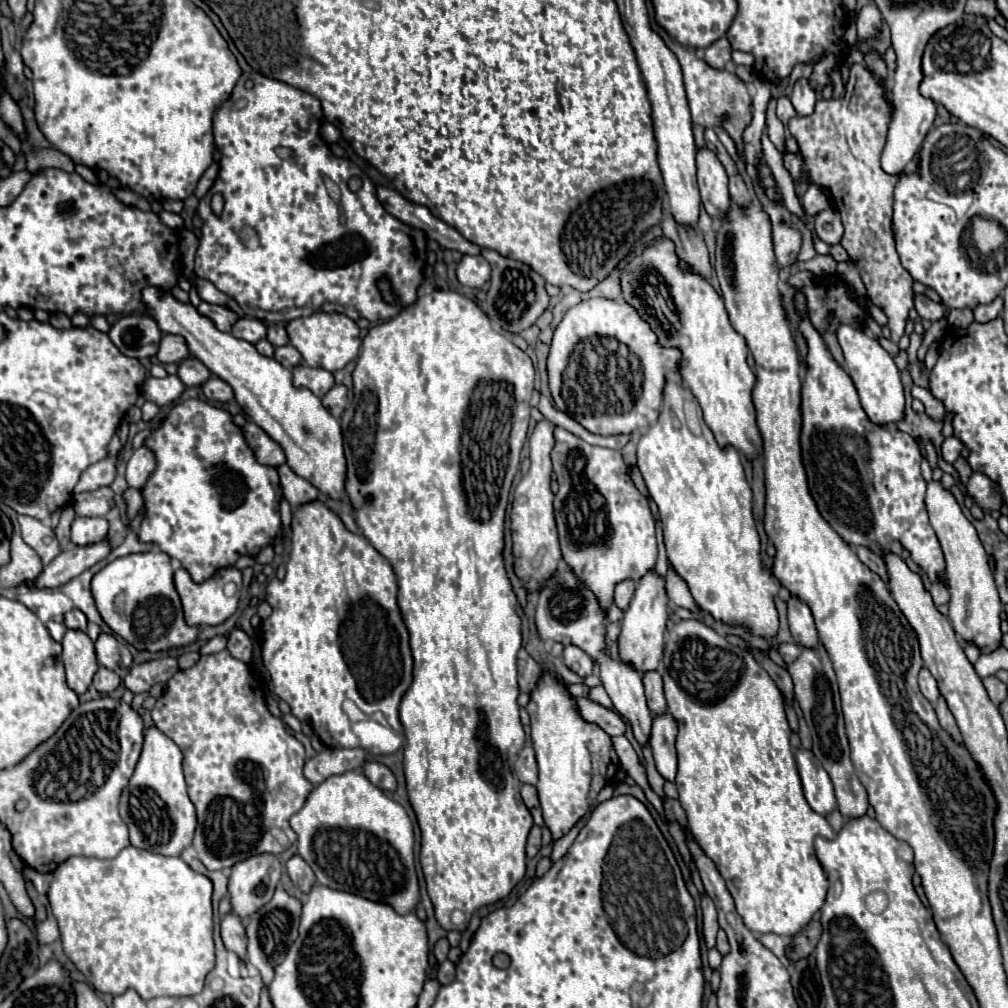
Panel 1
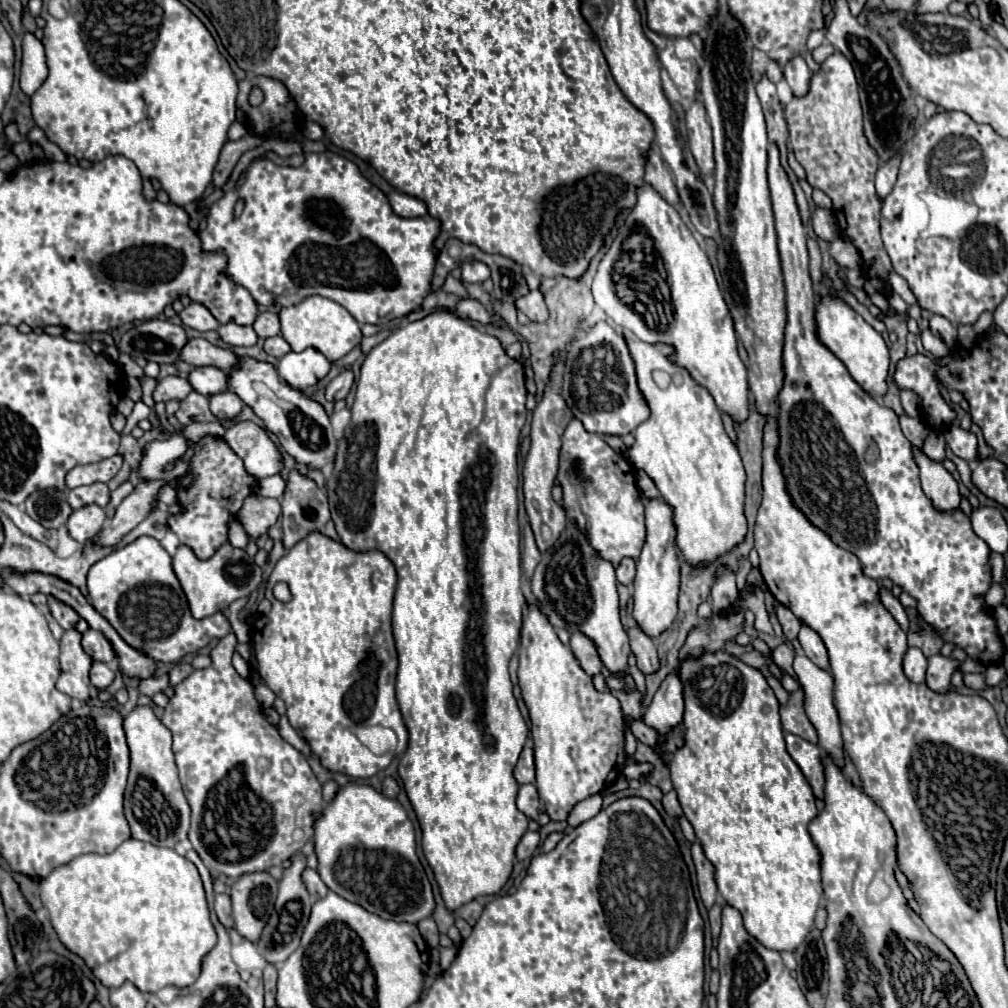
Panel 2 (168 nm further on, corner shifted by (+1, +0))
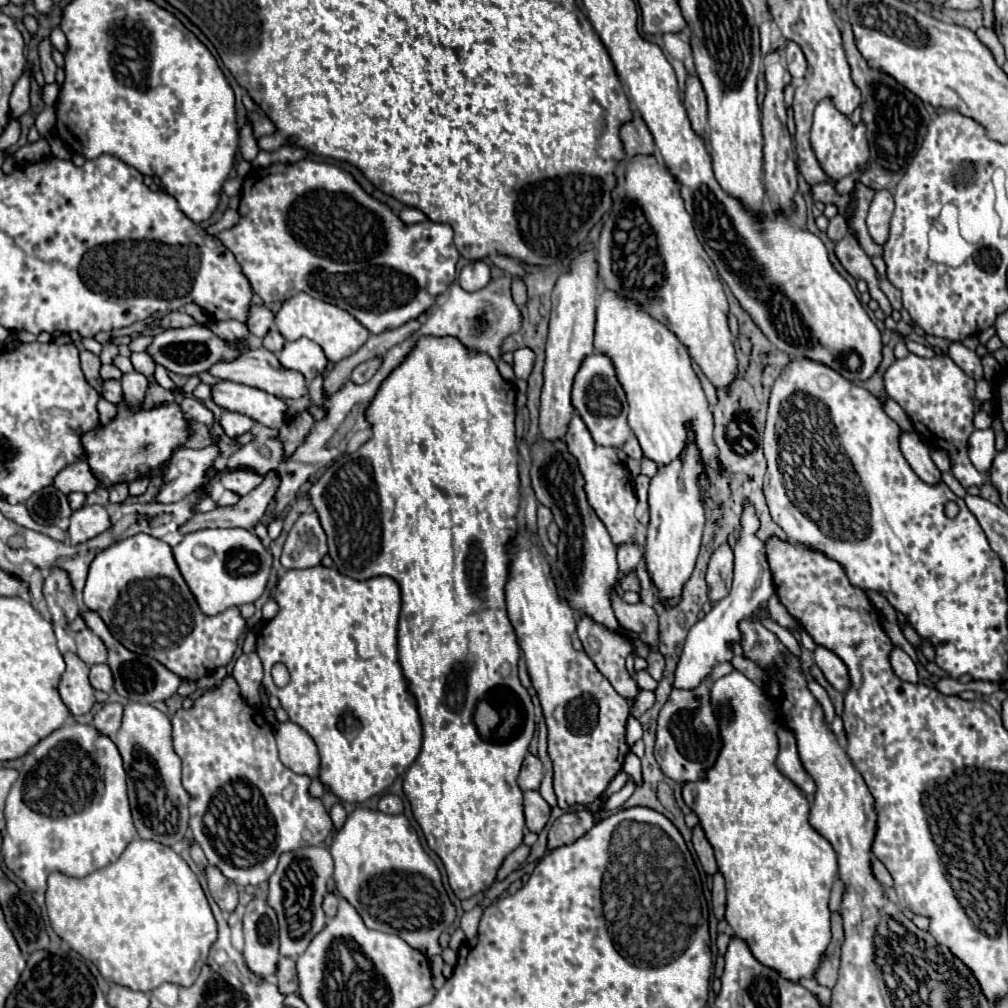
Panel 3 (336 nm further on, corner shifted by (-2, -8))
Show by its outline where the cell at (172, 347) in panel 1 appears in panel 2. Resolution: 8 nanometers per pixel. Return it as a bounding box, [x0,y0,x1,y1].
[180,338,240,372]

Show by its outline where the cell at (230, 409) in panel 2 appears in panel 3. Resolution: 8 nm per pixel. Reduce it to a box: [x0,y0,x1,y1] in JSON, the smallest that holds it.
[219,410,253,438]

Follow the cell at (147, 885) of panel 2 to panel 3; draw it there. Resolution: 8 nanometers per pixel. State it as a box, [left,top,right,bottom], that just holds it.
[47,838,217,992]

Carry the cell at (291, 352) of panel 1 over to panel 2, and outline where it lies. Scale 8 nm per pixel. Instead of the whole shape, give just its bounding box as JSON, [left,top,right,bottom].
[264,336,290,358]

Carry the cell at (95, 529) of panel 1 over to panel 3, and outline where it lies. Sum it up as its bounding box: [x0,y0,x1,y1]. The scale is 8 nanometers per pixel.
[69,506,111,546]

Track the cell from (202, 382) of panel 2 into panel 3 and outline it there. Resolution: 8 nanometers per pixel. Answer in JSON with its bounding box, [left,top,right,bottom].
[211,382,287,428]

